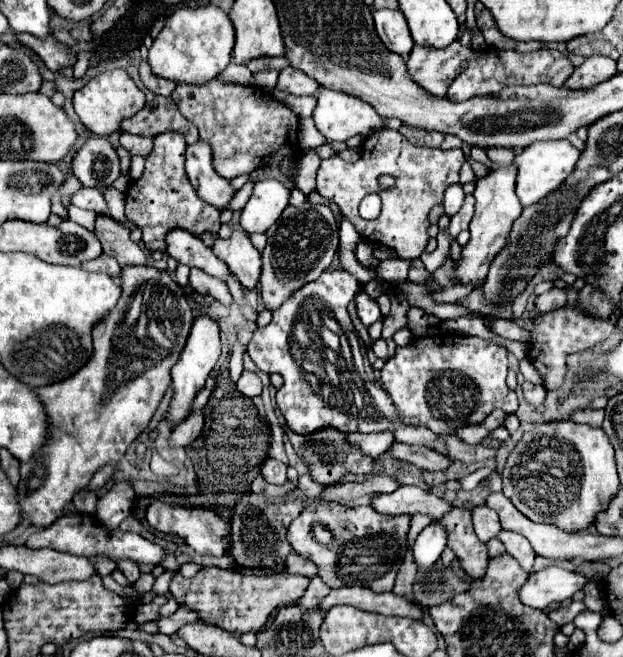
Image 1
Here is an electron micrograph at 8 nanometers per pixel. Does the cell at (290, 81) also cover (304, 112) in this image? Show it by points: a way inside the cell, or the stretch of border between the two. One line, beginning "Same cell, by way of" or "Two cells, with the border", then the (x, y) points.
Two cells, with the border (276, 87), (281, 92), (288, 92), (297, 96), (318, 93)

